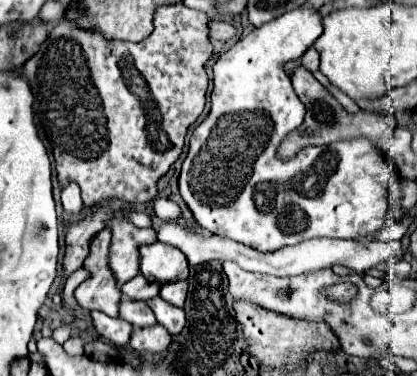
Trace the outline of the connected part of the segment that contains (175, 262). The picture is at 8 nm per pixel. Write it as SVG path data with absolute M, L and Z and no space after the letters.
M157 241L141 247L141 273L157 283L181 281L189 275L189 263L177 247Z

